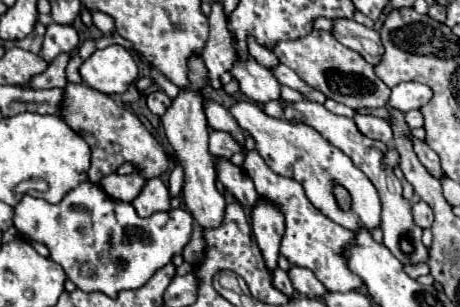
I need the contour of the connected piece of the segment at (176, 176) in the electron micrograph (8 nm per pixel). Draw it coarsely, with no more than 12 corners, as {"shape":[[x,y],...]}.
{"shape":[[175,164],[169,176],[169,196],[179,198],[183,168]]}

